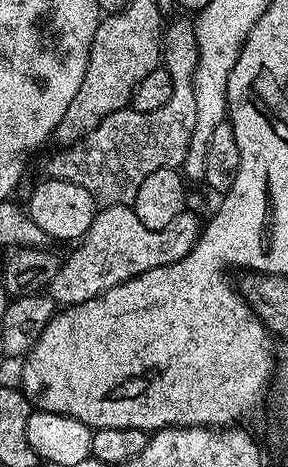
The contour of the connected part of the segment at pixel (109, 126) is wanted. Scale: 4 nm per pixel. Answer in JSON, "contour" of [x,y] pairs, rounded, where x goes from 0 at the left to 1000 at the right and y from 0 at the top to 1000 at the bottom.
{"contour":[[[618,41],[569,66],[569,146],[594,161],[597,203],[549,240],[503,246],[427,233],[361,251],[271,306],[219,313],[160,349],[156,373],[177,383],[250,388],[319,413],[330,437],[354,443],[462,437],[486,388],[542,362],[628,360],[667,293],[663,266],[681,259],[670,161],[684,143],[684,71],[656,41]]]}

